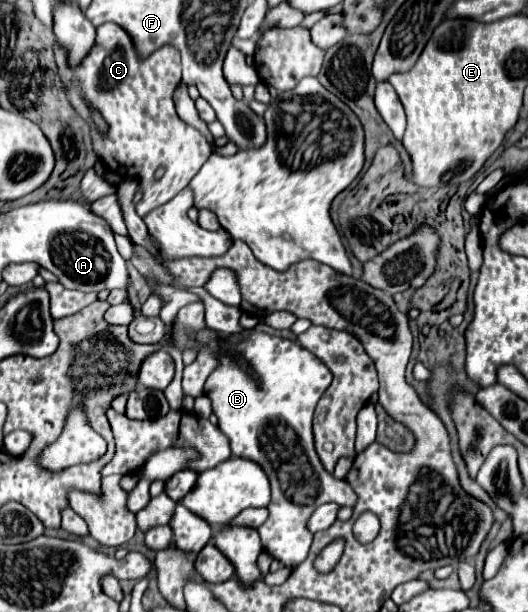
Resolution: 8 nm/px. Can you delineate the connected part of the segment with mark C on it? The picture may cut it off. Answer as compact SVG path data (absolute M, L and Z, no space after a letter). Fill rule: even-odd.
M111 22L97 26L95 44L77 68L69 66L67 50L59 42L53 44L53 52L55 52L55 64L59 68L59 76L63 80L67 98L69 98L71 106L75 108L75 112L87 124L91 124L91 110L97 110L101 114L101 118L107 122L107 132L95 140L93 150L95 150L97 158L103 160L105 168L111 172L117 172L117 174L129 176L129 178L139 178L143 200L135 206L137 214L145 216L151 210L159 208L161 204L169 202L177 192L181 192L191 182L191 178L199 172L199 168L207 162L207 158L211 156L211 146L199 130L185 124L175 112L173 92L175 92L177 84L181 82L179 52L173 46L163 46L157 52L153 52L147 60L141 60L137 56L137 50L135 50L129 34L123 32L121 26L111 24ZM159 166L165 168L165 174L163 174L163 178L155 180L153 174Z

